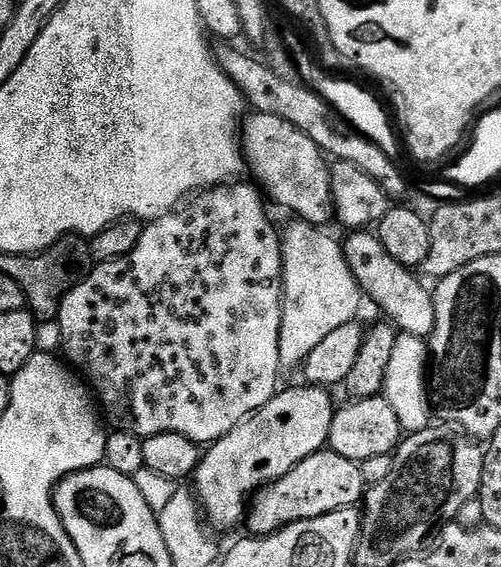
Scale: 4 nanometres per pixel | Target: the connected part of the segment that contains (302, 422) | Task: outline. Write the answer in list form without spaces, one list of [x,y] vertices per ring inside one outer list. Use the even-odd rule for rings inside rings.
[[[301,387],[279,391],[263,408],[205,449],[192,477],[192,492],[211,529],[241,525],[251,494],[276,482],[292,466],[327,447],[336,404],[330,401],[327,389]]]

